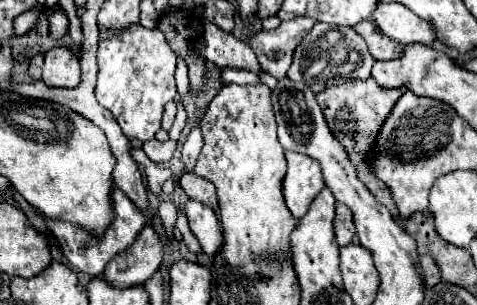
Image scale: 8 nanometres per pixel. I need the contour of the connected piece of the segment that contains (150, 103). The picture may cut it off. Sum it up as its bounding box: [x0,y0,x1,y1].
[97,25,177,139]

